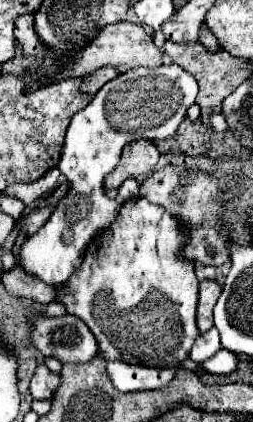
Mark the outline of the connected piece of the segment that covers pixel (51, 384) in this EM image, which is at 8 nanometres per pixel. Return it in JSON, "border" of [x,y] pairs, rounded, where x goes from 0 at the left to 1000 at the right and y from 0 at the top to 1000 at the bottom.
{"border":[[[174,860],[142,870],[119,903],[119,931],[134,945],[206,945],[237,917],[237,889],[206,884]]]}

